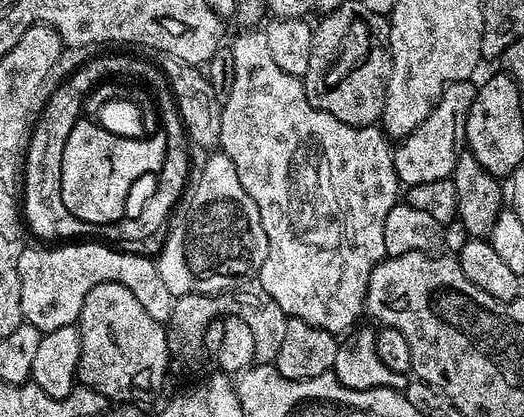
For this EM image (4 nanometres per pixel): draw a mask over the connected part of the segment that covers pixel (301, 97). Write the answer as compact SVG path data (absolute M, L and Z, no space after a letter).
M242 30L237 34L239 36L229 45L232 50L232 67L236 69L236 74L232 78L232 90L225 96L222 104L220 150L228 158L232 158L232 166L236 166L240 186L244 186L244 190L248 190L248 198L256 202L256 210L260 210L260 222L264 222L264 234L268 234L268 254L260 269L260 282L264 290L268 290L268 294L272 294L272 299L280 305L280 310L286 312L287 317L303 320L320 330L328 330L335 334L349 333L359 323L358 315L361 317L366 307L368 278L386 256L384 218L388 218L388 210L392 210L392 206L400 200L400 185L394 169L391 141L381 127L353 128L340 122L340 118L332 118L332 114L312 106L312 102L308 102L306 97L305 83L299 77L284 74L284 70L276 66L265 31Z

